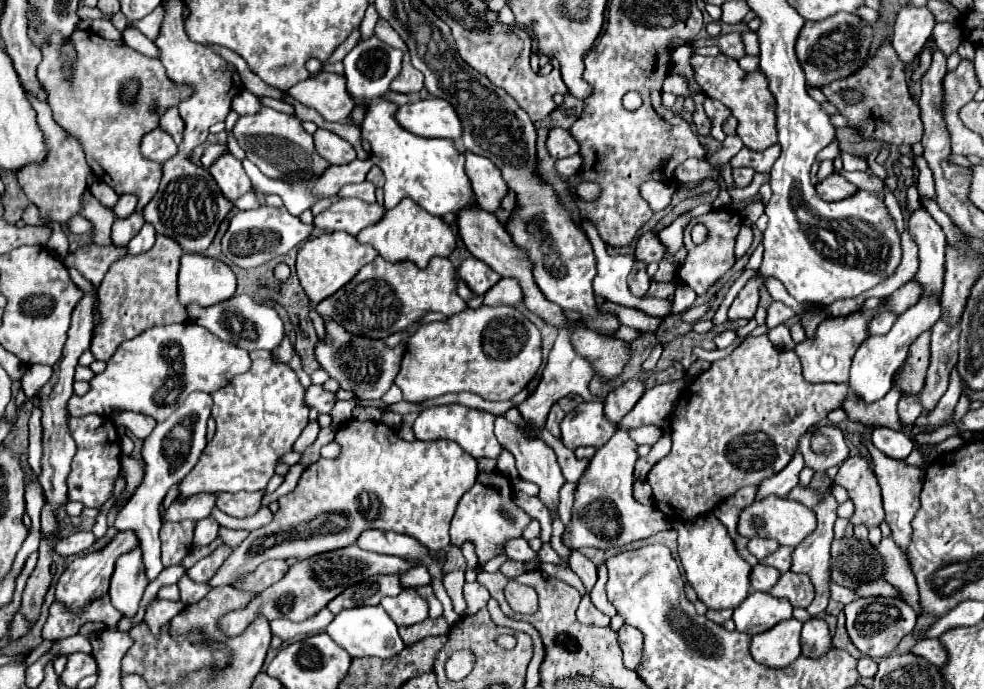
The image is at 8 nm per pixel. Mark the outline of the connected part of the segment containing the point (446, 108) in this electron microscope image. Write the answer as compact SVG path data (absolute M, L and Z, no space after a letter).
M425 98L397 108L397 122L423 138L461 138L461 122L453 106L443 98Z

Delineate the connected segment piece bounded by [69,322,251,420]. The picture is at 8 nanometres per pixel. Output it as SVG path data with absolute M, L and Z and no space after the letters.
M193 322L153 326L117 348L107 362L107 370L89 382L91 390L85 396L73 394L69 416L111 414L113 408L121 408L165 420L191 392L201 390L211 394L223 388L233 376L245 374L249 366L251 358L247 350L221 342L221 338Z

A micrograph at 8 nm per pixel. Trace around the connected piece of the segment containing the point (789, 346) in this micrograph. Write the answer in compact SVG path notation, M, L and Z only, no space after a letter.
M783 324L770 330L767 336L777 348L783 350L793 350L795 347L795 343L790 334L790 329Z

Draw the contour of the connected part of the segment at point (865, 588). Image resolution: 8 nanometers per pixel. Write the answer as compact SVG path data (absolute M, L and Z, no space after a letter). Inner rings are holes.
M877 578L877 582L867 582L855 588L857 596L897 596L893 586L889 586L885 580Z

